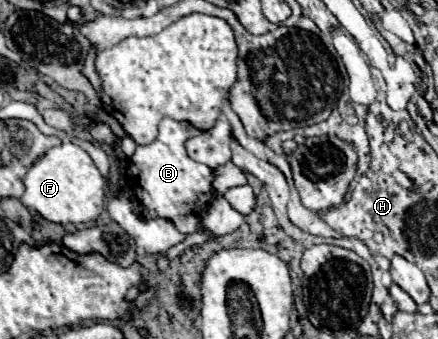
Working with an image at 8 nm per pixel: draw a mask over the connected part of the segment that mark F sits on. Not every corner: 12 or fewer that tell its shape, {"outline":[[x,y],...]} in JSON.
{"outline":[[70,141],[28,169],[20,201],[46,221],[94,223],[104,179]]}

